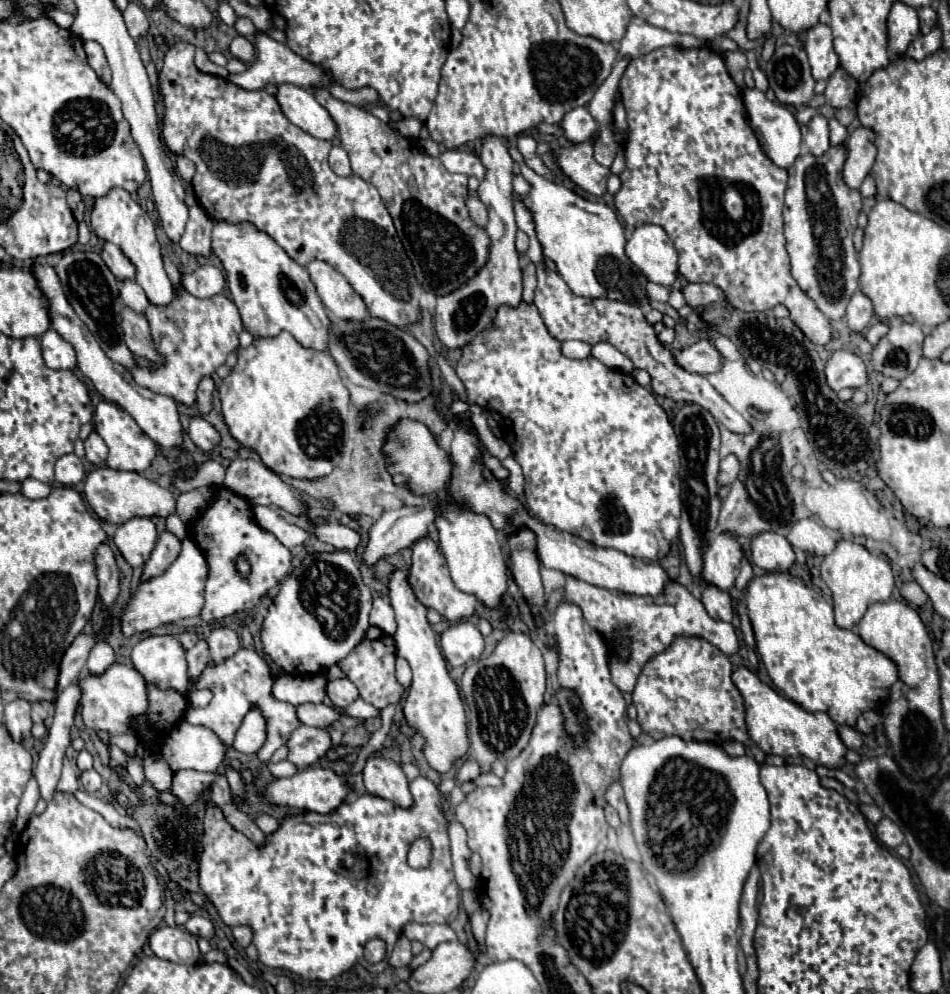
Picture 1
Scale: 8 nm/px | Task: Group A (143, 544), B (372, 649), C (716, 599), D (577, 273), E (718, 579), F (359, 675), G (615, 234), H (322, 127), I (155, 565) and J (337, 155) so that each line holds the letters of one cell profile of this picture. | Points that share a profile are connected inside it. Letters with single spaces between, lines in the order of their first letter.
A
B F
C
D G
E
H
I
J

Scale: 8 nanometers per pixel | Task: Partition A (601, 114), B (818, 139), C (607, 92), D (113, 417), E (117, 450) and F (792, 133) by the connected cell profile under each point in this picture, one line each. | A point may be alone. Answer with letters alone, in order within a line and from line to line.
A C
B
D E
F

